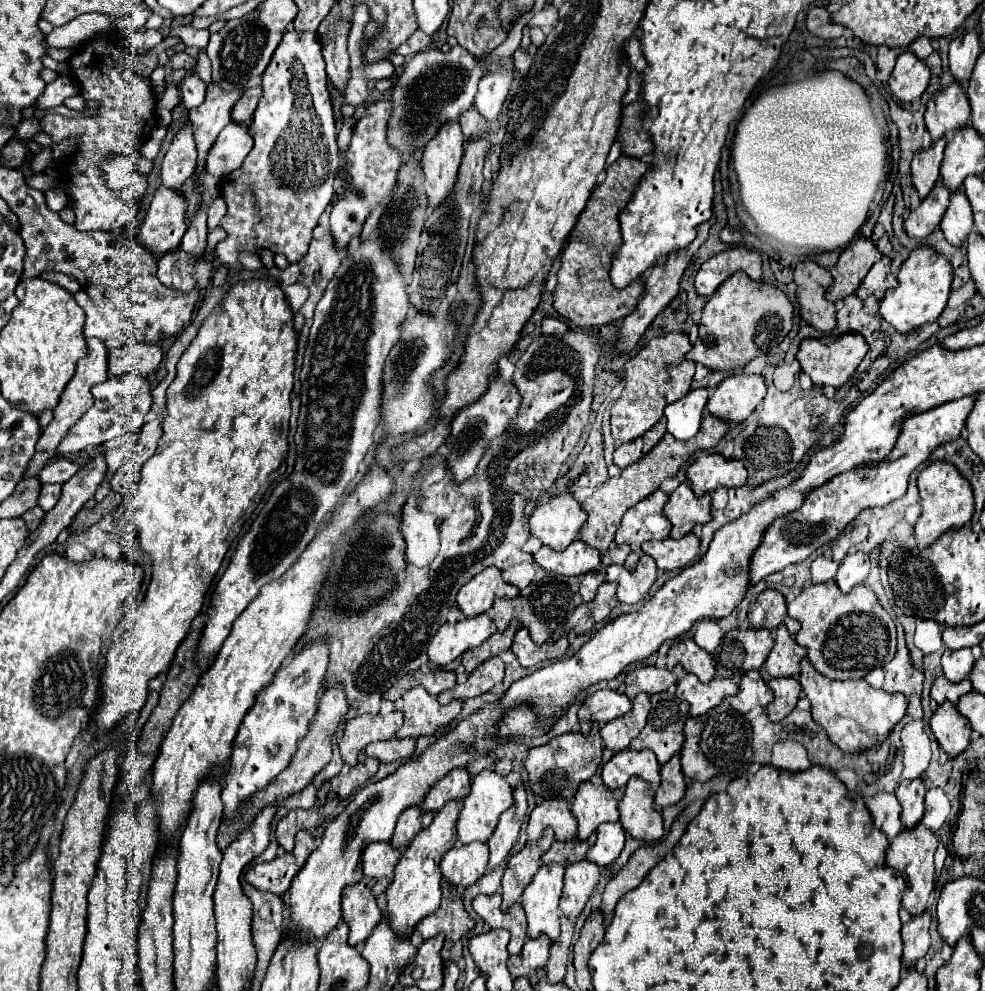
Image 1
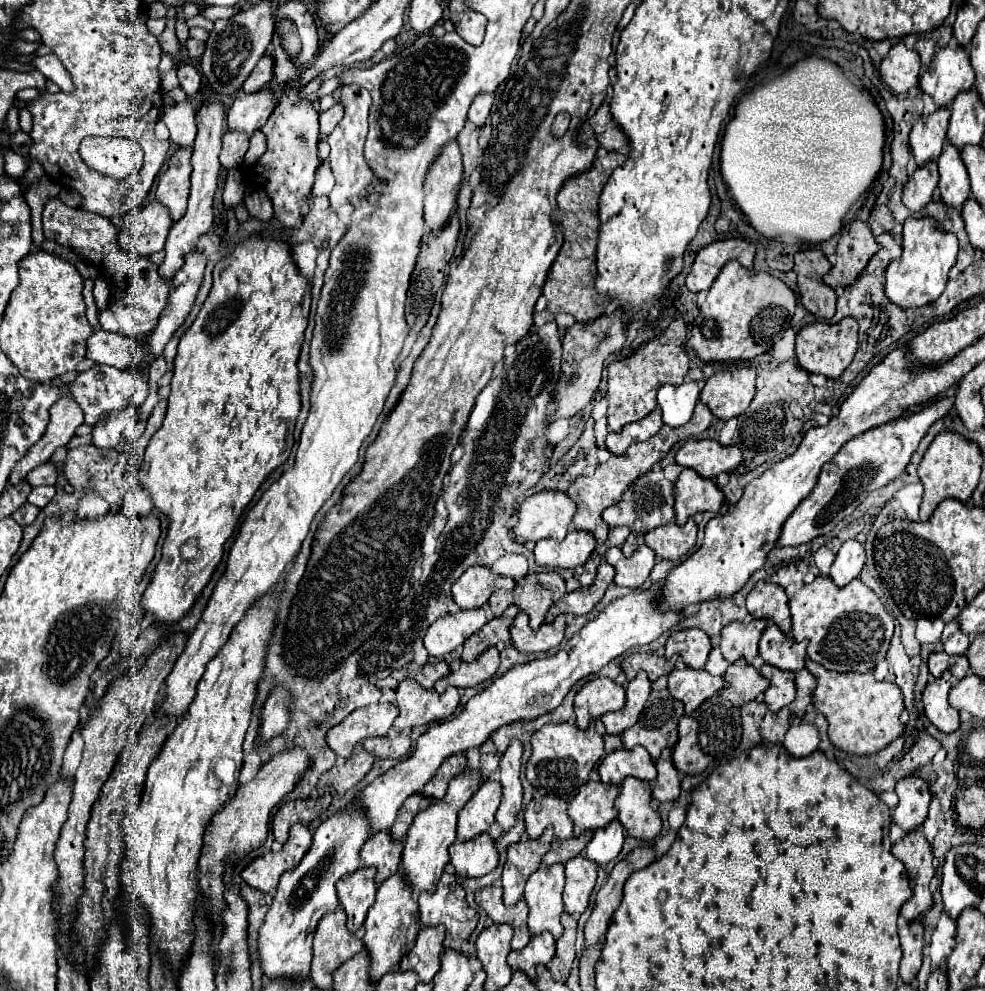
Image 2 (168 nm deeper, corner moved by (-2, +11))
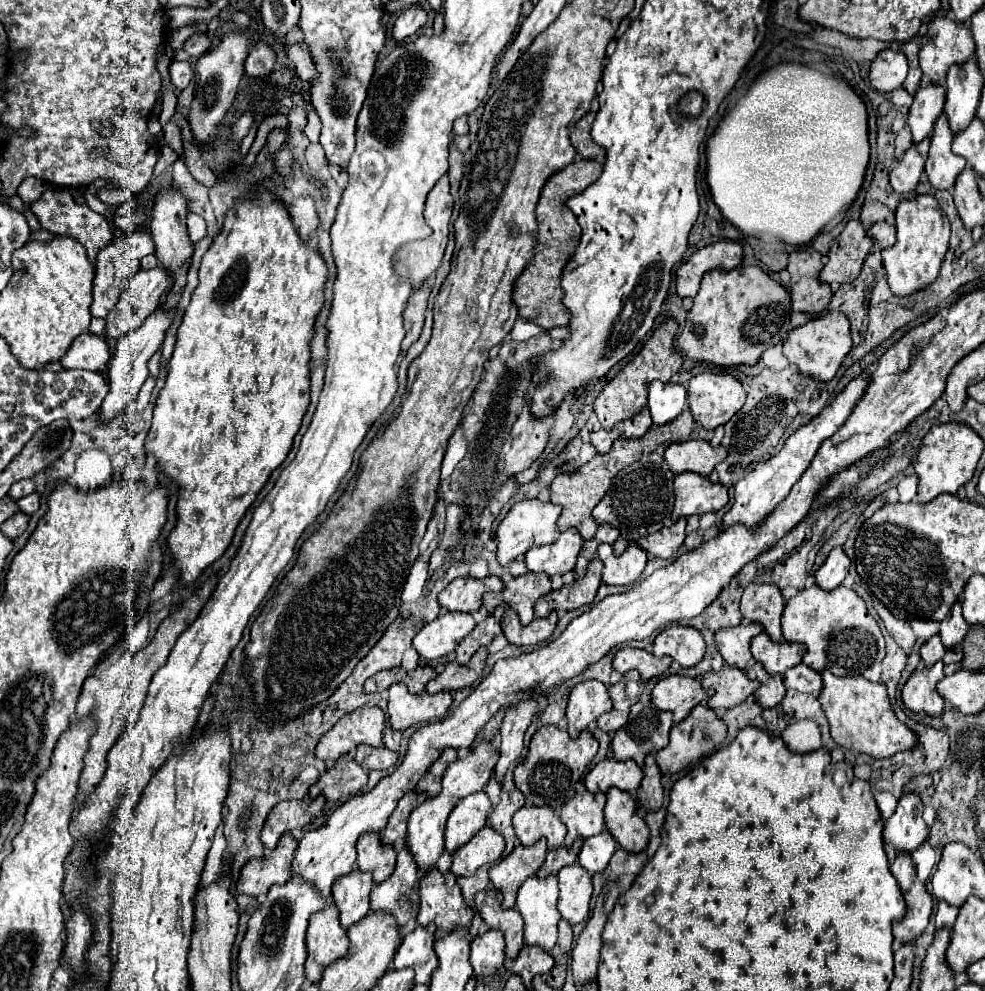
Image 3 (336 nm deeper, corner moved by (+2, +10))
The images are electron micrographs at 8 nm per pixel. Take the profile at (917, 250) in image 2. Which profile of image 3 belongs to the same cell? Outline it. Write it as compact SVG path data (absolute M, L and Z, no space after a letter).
M931 196L901 200L895 218L897 218L897 242L891 250L883 250L881 256L891 292L903 298L927 288L937 280L943 258L949 248L949 220L945 218L937 200Z

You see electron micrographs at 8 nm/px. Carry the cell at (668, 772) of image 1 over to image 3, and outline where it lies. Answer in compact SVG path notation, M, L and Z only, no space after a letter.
M649 754L645 758L643 772L645 772L645 778L637 790L639 806L645 810L659 810L663 804L663 786L661 786L661 772L655 762L655 754Z

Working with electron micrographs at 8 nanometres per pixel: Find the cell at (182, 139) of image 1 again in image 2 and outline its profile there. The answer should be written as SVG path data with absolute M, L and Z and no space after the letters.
M177 149L169 159L167 173L161 175L155 191L155 201L169 209L173 223L185 215L189 199L189 175L191 175L191 149Z

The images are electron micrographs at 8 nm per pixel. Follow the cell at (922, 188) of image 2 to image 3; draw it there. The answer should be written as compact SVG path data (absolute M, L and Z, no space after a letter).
M929 138L925 142L913 144L903 158L893 166L891 176L891 186L897 194L901 196L909 196L915 192L919 178L925 170L925 162L927 162L927 152L929 152Z

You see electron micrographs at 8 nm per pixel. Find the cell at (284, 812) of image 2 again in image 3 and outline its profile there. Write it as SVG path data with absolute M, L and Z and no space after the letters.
M279 802L271 810L271 814L263 826L261 840L263 840L265 848L273 850L283 832L303 828L303 826L311 824L311 820L313 820L313 814L305 802Z

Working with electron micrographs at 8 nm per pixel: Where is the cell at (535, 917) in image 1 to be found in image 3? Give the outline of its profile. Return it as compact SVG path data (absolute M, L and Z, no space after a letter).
M531 876L519 888L515 908L525 920L525 944L551 950L557 942L557 922L561 914L557 910L557 878Z

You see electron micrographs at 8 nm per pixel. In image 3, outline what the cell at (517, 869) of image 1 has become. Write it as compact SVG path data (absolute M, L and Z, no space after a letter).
M541 838L533 846L515 846L515 850L499 860L491 870L489 878L495 884L495 888L503 894L505 908L513 908L517 900L519 886L529 878L535 876L539 866L545 862L547 854L547 840Z

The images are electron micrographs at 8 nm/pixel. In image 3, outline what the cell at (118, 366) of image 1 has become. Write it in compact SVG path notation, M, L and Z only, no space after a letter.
M83 332L75 338L73 346L61 358L63 368L83 368L83 370L105 370L111 360L109 342L97 334Z

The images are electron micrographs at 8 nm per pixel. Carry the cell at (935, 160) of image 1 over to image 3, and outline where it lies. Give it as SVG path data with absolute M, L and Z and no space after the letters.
M921 84L915 92L915 102L911 104L907 126L913 134L913 142L921 142L933 134L937 118L943 114L945 88Z

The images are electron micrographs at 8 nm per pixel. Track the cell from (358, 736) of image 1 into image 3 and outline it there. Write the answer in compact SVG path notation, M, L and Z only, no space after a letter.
M363 706L343 716L327 734L321 736L315 754L321 760L337 760L359 744L383 744L385 714L377 706Z

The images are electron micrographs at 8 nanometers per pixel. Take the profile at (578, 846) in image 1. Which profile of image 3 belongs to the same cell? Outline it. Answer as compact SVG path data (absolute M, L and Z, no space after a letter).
M577 838L577 842L573 842L571 848L567 846L561 846L561 848L555 848L555 850L549 850L547 854L547 860L545 864L539 868L537 876L539 878L545 878L549 874L557 874L563 866L569 866L569 864L575 864L577 862L577 856L579 856L579 850L583 846L583 840Z

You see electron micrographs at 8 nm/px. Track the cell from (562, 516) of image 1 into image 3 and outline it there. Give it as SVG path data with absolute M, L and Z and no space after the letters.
M537 498L533 500L521 500L517 502L507 516L501 520L495 538L497 538L497 558L499 564L509 564L511 560L515 560L519 554L525 554L529 548L533 546L543 546L543 544L553 544L559 538L559 528L557 528L557 520L561 516L561 506L553 504L553 502L541 502Z

